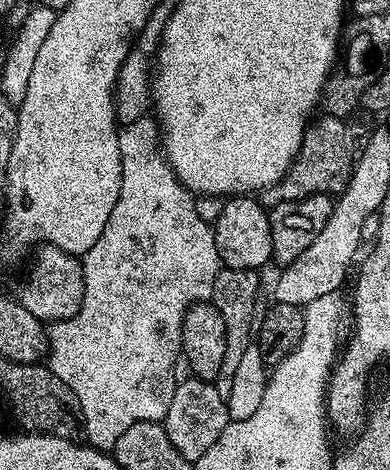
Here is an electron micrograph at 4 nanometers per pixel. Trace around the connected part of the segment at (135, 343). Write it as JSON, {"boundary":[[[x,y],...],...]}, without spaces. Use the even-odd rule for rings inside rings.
{"boundary":[[[145,115],[137,122],[129,122],[122,125],[119,130],[119,149],[121,150],[121,194],[117,194],[117,203],[113,205],[113,211],[109,213],[109,222],[105,222],[105,230],[101,230],[101,238],[93,242],[93,246],[83,253],[81,263],[83,266],[83,301],[75,314],[68,320],[56,320],[47,328],[47,344],[49,351],[45,356],[45,363],[73,394],[77,394],[77,402],[81,402],[81,414],[83,415],[83,432],[86,443],[93,448],[104,450],[114,449],[117,438],[133,426],[133,422],[142,420],[154,420],[162,422],[167,417],[169,402],[175,393],[176,377],[171,377],[175,372],[175,359],[178,361],[183,347],[183,319],[192,304],[201,304],[211,300],[213,282],[220,270],[219,255],[217,254],[217,242],[215,241],[215,229],[199,213],[195,205],[196,197],[177,178],[177,174],[169,166],[167,157],[161,147],[161,133],[158,123],[150,115]]]}

